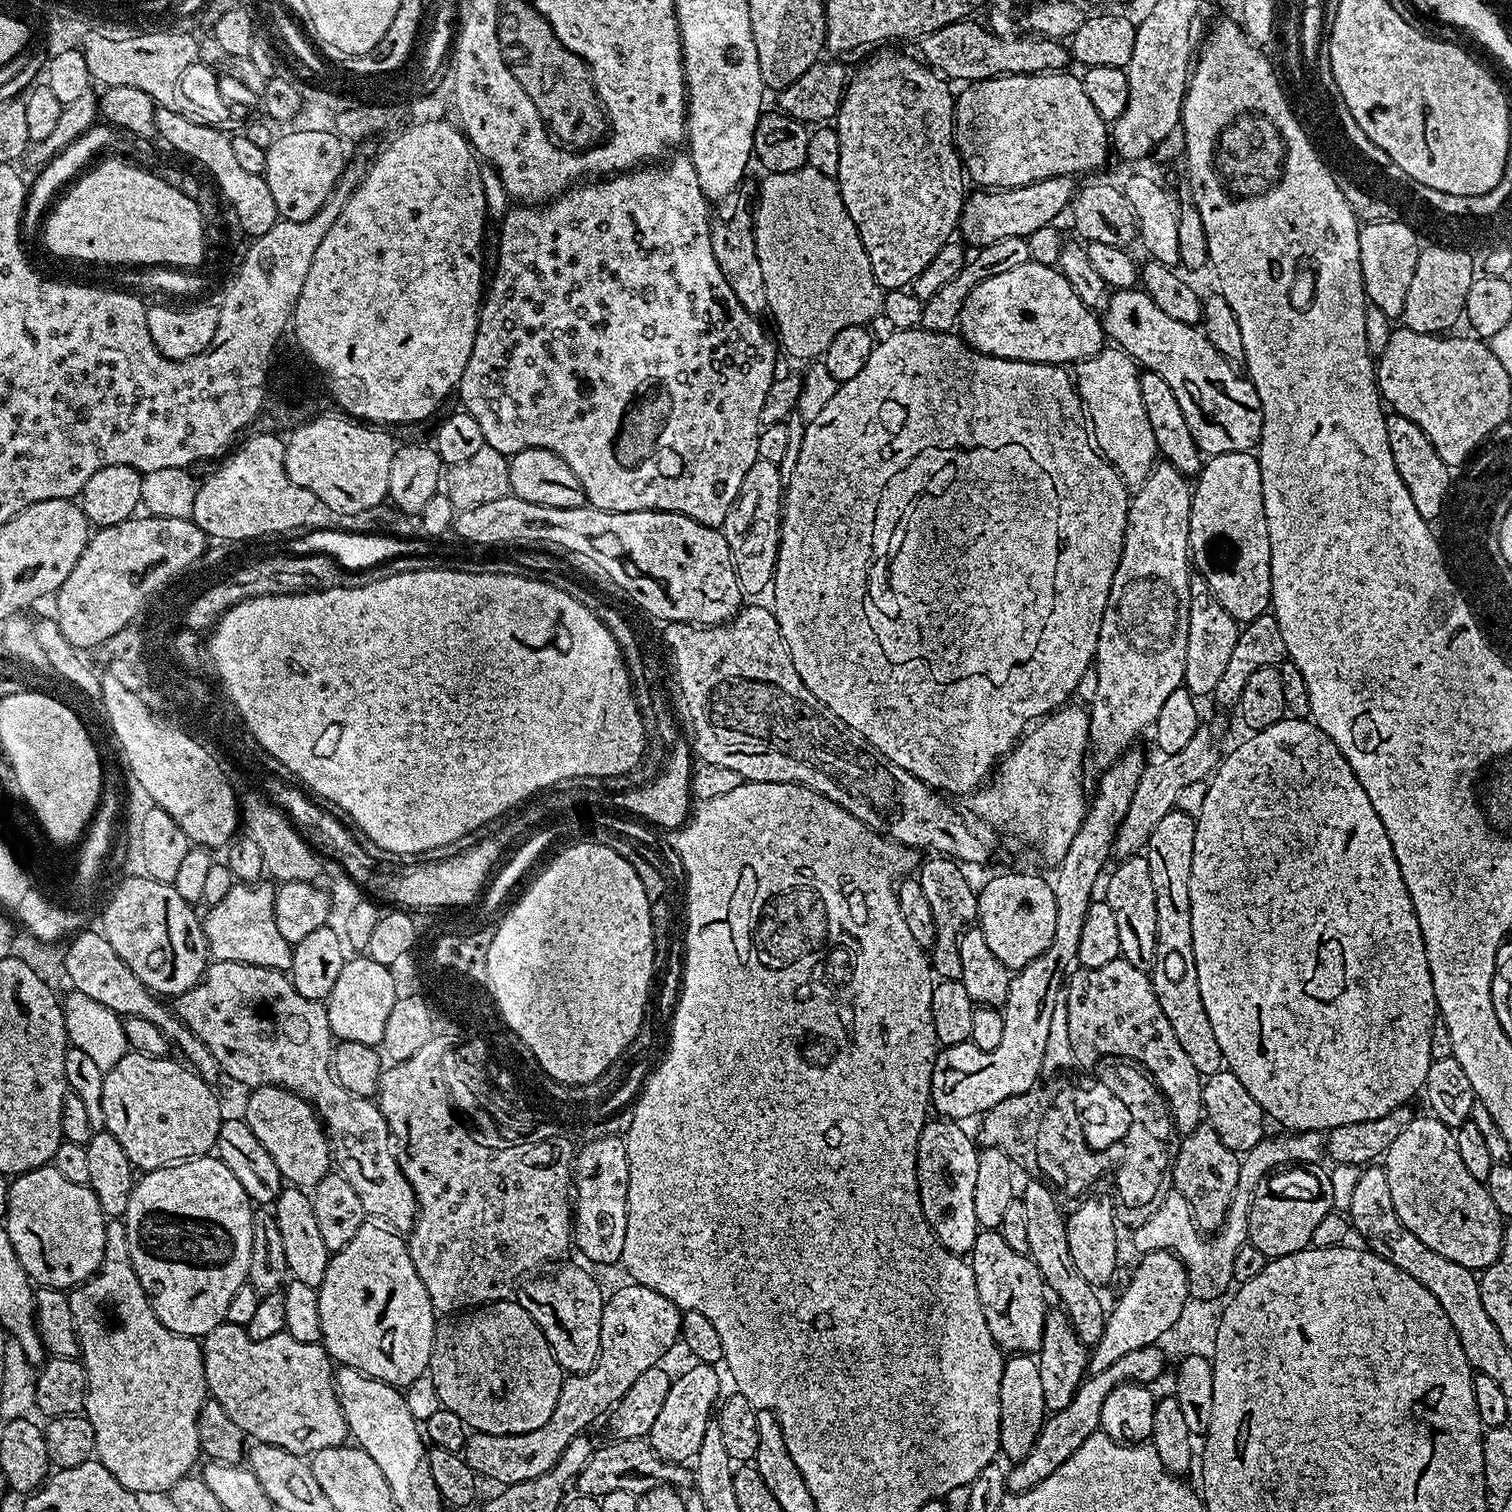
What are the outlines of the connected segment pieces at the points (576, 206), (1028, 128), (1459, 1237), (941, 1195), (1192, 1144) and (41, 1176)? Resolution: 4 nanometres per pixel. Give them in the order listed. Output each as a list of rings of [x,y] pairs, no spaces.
[[[680,154],[680,156],[674,157],[669,164],[662,165],[661,168],[652,167],[656,166],[637,166],[626,172],[609,175],[607,178],[596,178],[591,182],[577,183],[575,186],[565,188],[559,196],[541,203],[539,206],[509,207],[504,219],[498,224],[500,245],[496,248],[496,269],[493,272],[491,269],[490,279],[487,281],[486,291],[482,296],[480,321],[476,323],[474,346],[470,350],[470,362],[466,362],[466,370],[458,385],[458,396],[460,392],[460,400],[464,403],[461,404],[463,411],[470,413],[474,422],[478,422],[478,427],[482,429],[484,443],[489,444],[494,450],[504,453],[509,458],[527,448],[541,448],[558,454],[558,458],[562,458],[566,462],[566,466],[570,466],[570,470],[574,470],[584,491],[584,499],[591,507],[607,512],[677,512],[686,518],[694,518],[694,522],[702,522],[711,528],[720,528],[734,498],[738,498],[738,490],[742,490],[742,478],[746,478],[746,470],[750,470],[750,466],[754,466],[754,462],[760,459],[758,454],[758,438],[761,430],[759,415],[767,391],[770,390],[772,381],[778,376],[778,371],[776,372],[778,344],[773,337],[772,340],[768,337],[767,330],[760,325],[761,317],[755,312],[748,312],[746,306],[742,306],[742,302],[738,302],[734,290],[730,290],[730,282],[726,282],[726,278],[718,266],[718,258],[714,258],[710,219],[708,220],[710,202],[702,194],[702,186],[698,186],[698,174],[694,174],[694,162],[688,155]]]
[[[1067,71],[1059,72],[1039,72],[1036,76],[995,76],[992,80],[975,81],[964,93],[959,93],[956,100],[956,122],[954,125],[954,139],[957,149],[960,153],[960,159],[966,169],[967,175],[984,190],[995,190],[997,188],[1017,188],[1018,186],[1026,186],[1033,184],[1039,180],[1046,178],[1054,178],[1055,176],[1071,176],[1075,177],[1076,172],[1092,172],[1095,168],[1100,168],[1107,158],[1108,152],[1110,156],[1110,128],[1105,120],[1098,114],[1098,110],[1094,110],[1094,105],[1090,103],[1090,98],[1086,98],[1086,90],[1082,90],[1082,82],[1080,76],[1067,76]]]
[[[1431,1114],[1417,1115],[1394,1138],[1382,1160],[1390,1182],[1394,1210],[1416,1237],[1430,1250],[1442,1254],[1458,1268],[1483,1270],[1500,1257],[1504,1245],[1505,1217],[1490,1202],[1483,1183],[1475,1180],[1458,1154],[1456,1133]]]
[[[932,1118],[916,1138],[916,1181],[922,1214],[932,1236],[956,1256],[967,1257],[976,1241],[978,1225],[974,1214],[974,1185],[978,1179],[978,1144],[963,1132],[959,1123]]]
[[[1202,1122],[1193,1132],[1183,1137],[1180,1149],[1170,1160],[1171,1187],[1182,1194],[1192,1211],[1193,1222],[1204,1234],[1217,1233],[1223,1226],[1231,1199],[1238,1184],[1241,1157],[1229,1150],[1218,1138],[1211,1124]]]
[[[51,1166],[12,1180],[6,1227],[29,1280],[45,1288],[71,1290],[92,1277],[104,1261],[108,1226],[98,1198],[88,1185],[62,1178]]]

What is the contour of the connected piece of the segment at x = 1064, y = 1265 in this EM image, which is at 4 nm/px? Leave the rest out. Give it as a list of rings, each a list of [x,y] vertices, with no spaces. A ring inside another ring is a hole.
[[[1047,1183],[1028,1184],[1024,1193],[1019,1193],[1018,1199],[1022,1202],[1022,1210],[1026,1214],[1026,1242],[1027,1255],[1038,1266],[1042,1274],[1047,1291],[1052,1292],[1060,1299],[1059,1307],[1070,1318],[1070,1326],[1074,1326],[1074,1334],[1086,1346],[1094,1345],[1098,1338],[1102,1338],[1102,1330],[1106,1319],[1106,1304],[1100,1301],[1097,1289],[1074,1266],[1074,1258],[1070,1254],[1068,1241],[1068,1225],[1065,1213],[1060,1213],[1060,1204],[1056,1201],[1057,1193]]]

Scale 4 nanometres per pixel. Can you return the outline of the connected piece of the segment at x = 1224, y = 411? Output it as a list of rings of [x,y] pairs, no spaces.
[[[1139,287],[1111,293],[1109,306],[1102,313],[1104,334],[1121,348],[1141,369],[1159,374],[1182,406],[1186,426],[1194,434],[1201,453],[1209,457],[1231,452],[1252,452],[1262,434],[1262,402],[1247,375],[1240,376],[1237,365],[1218,354],[1195,324],[1178,322],[1154,304]]]

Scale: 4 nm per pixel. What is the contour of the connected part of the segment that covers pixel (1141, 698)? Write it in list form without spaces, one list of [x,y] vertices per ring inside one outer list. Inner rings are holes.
[[[1167,462],[1153,464],[1150,474],[1131,493],[1126,518],[1126,534],[1118,570],[1106,602],[1102,630],[1094,667],[1098,674],[1098,691],[1094,694],[1088,712],[1088,742],[1090,756],[1096,759],[1097,769],[1103,770],[1120,759],[1144,731],[1151,729],[1158,718],[1158,710],[1174,690],[1182,687],[1186,666],[1186,638],[1190,618],[1190,506],[1193,485]]]

